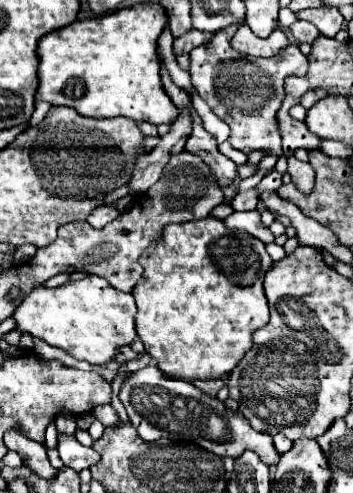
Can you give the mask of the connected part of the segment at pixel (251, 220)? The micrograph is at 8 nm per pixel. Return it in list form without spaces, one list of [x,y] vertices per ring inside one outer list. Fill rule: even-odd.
[[[257,210],[233,212],[229,218],[225,218],[225,224],[231,230],[245,230],[245,232],[253,234],[255,238],[261,238],[261,242],[265,242],[265,244],[275,242],[275,234],[261,222],[261,216]]]

